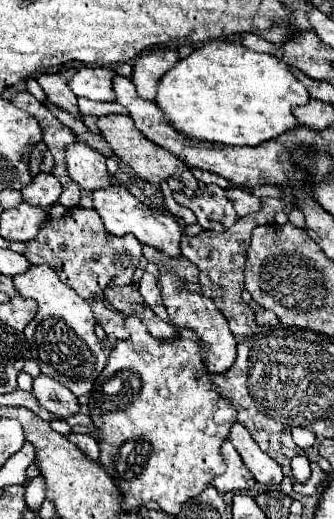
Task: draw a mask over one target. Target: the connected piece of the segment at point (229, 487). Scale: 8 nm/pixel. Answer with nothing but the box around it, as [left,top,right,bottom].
[214,440,256,492]

